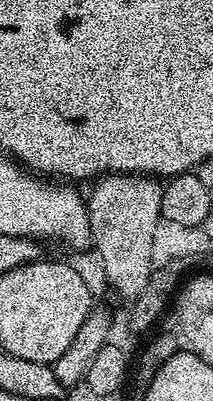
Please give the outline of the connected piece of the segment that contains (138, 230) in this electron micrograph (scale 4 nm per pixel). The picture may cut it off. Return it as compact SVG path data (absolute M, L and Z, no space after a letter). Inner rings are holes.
M106 173L87 193L93 245L101 256L105 277L121 297L137 298L148 285L153 270L151 245L161 215L162 182L152 175Z

